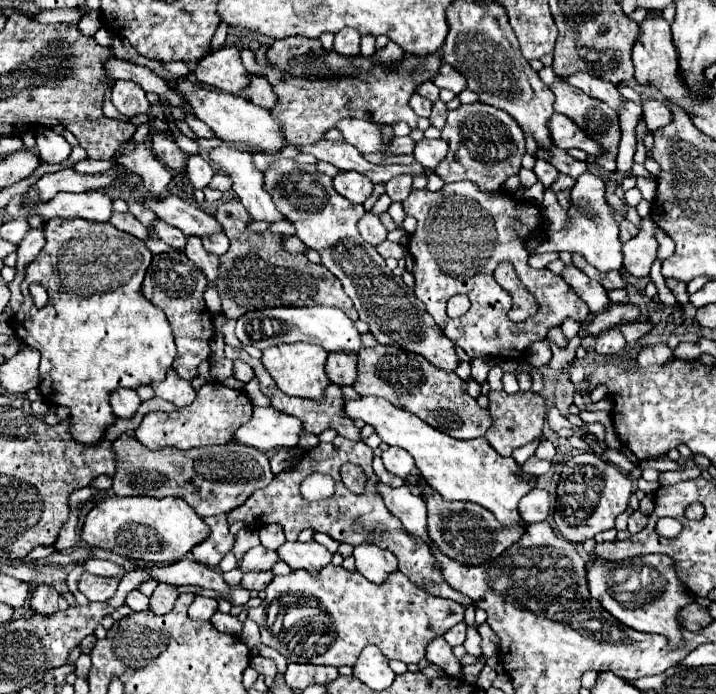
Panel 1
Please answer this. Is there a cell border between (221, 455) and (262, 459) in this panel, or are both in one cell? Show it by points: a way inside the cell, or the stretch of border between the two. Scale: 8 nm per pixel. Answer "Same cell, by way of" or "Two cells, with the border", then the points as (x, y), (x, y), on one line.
Same cell, by way of (260, 457)

